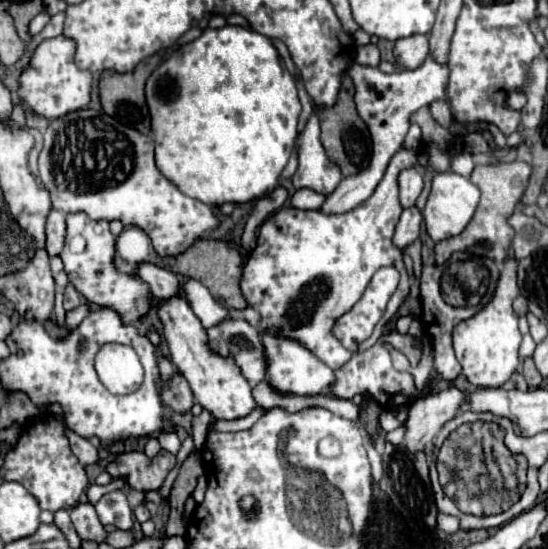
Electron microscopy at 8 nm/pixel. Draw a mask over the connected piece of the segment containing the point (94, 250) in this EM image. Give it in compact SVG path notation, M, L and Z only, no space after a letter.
M67 214L67 240L61 250L61 260L69 282L85 296L89 304L105 306L115 310L125 324L141 320L153 306L153 296L149 294L149 284L137 276L121 274L115 264L115 238L109 230L107 220L91 222L87 214Z

